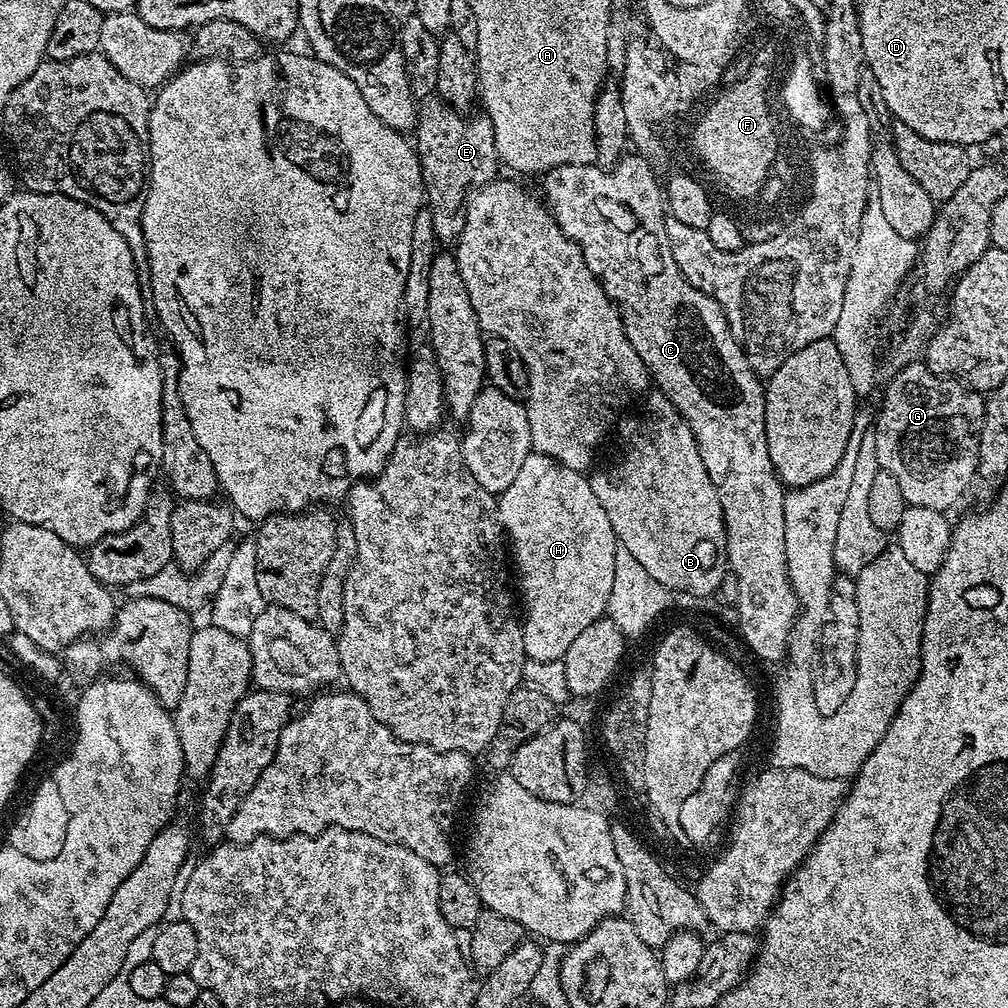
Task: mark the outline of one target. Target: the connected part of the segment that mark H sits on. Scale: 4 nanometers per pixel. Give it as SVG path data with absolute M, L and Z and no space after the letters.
M539 454L528 456L526 462L522 462L522 467L518 469L514 482L510 482L510 486L506 486L506 490L499 493L496 514L503 535L510 545L511 559L512 556L516 559L516 572L520 575L520 588L518 584L518 592L519 595L520 592L524 595L522 623L524 626L525 657L529 660L537 660L538 662L563 660L566 650L570 650L570 642L574 642L574 638L578 638L578 634L582 634L582 630L586 630L586 626L590 626L596 620L601 619L607 610L607 599L610 598L610 589L614 586L614 554L618 547L616 535L610 526L610 518L606 518L606 510L602 510L602 502L598 502L598 498L592 489L592 481L585 473L570 470L558 463L554 458Z

